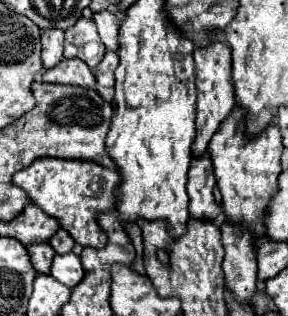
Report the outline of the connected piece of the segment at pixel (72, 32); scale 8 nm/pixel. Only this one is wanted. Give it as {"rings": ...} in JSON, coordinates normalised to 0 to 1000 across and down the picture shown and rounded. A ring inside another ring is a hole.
{"rings":[[[271,60],[257,85],[229,98],[229,149],[222,149],[222,180],[236,187],[285,187],[319,225],[333,206],[354,193],[368,168],[361,136],[340,117],[333,79],[319,60]]]}

